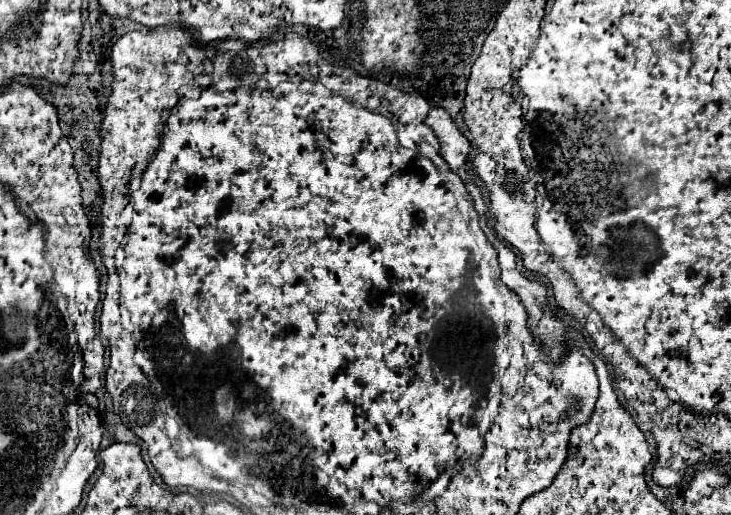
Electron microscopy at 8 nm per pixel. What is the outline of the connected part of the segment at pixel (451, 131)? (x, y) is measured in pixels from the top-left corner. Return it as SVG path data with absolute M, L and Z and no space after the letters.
M431 109L431 113L425 119L425 125L433 129L441 143L441 157L447 161L453 173L457 173L463 181L469 179L467 171L467 157L471 153L471 143L467 137L455 127L451 117L447 115L445 109Z

